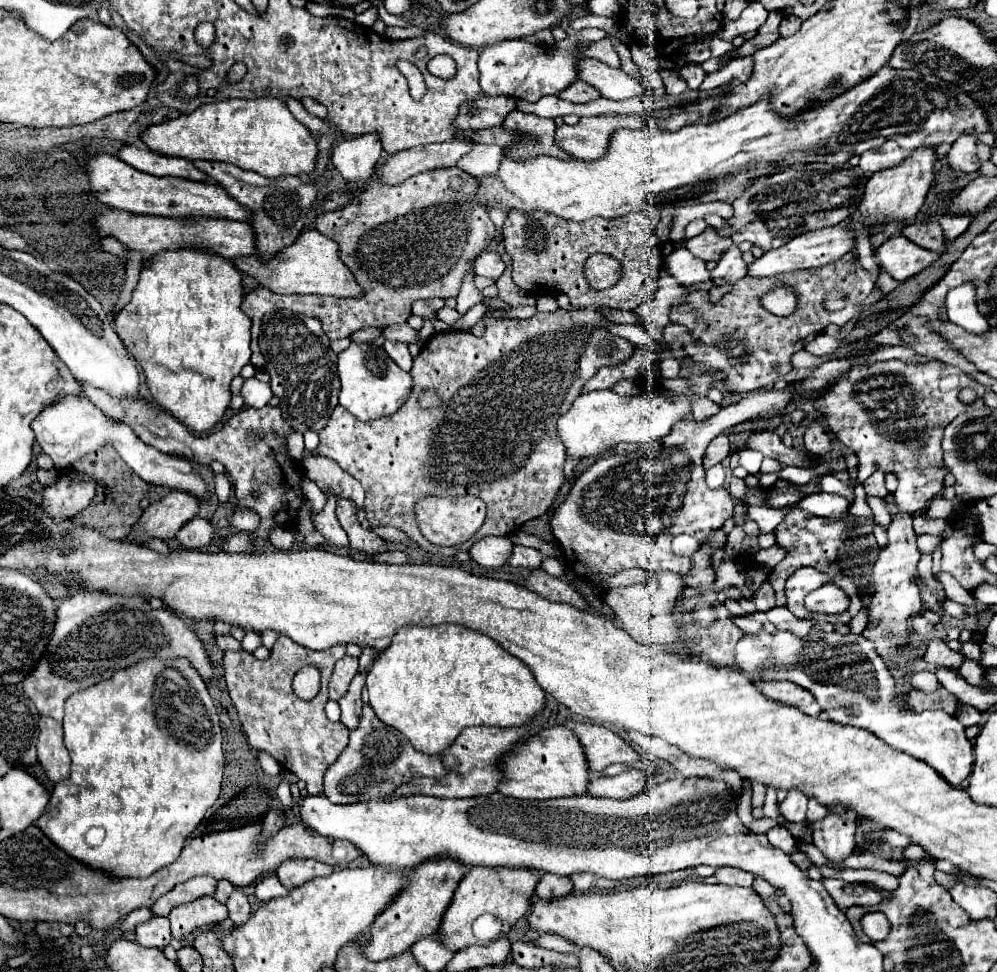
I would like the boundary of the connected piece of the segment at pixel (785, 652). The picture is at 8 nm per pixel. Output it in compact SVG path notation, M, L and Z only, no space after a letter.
M761 630L759 634L745 634L735 648L735 668L747 672L753 680L789 680L795 682L797 686L809 690L817 702L821 704L823 712L829 716L829 720L839 722L839 724L851 724L865 728L873 732L877 738L887 742L889 746L927 762L931 768L937 770L951 786L961 786L967 776L973 770L973 744L965 736L965 726L955 718L945 714L943 710L927 710L921 714L905 710L897 698L893 696L895 692L895 682L891 672L887 670L885 662L879 658L875 646L871 640L867 640L861 634L827 634L823 640L819 638L819 630L811 630L809 636L799 638L791 632L775 630L773 634Z

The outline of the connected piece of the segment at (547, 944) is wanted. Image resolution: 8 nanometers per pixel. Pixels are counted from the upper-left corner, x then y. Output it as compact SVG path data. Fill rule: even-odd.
M541 934L541 936L533 938L533 940L535 940L535 946L539 946L539 948L557 950L557 952L567 952L567 954L577 954L577 952L579 952L579 948L577 948L573 942L569 942L569 940L561 938L561 936L553 936L553 934Z

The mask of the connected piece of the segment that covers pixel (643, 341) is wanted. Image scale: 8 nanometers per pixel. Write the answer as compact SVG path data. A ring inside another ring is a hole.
M611 324L611 334L615 336L621 336L621 338L627 338L633 346L645 346L649 348L653 354L655 354L655 360L659 364L659 350L655 346L655 342L649 338L647 330L641 326L641 324Z

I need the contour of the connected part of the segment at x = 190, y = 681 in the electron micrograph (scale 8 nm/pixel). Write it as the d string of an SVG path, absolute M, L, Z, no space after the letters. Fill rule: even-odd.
M149 658L139 662L137 666L129 666L129 670L117 672L109 682L99 682L99 686L91 686L89 690L81 690L73 694L65 702L65 718L63 718L63 732L65 732L65 746L71 754L71 772L69 778L55 784L47 810L37 820L37 826L49 836L53 844L57 844L63 852L67 852L77 862L85 864L93 870L105 870L113 878L145 878L153 872L173 864L181 854L185 840L191 832L201 824L205 812L215 804L221 792L223 780L223 730L217 718L215 704L207 692L205 682L201 676L181 658L181 660L157 660Z

